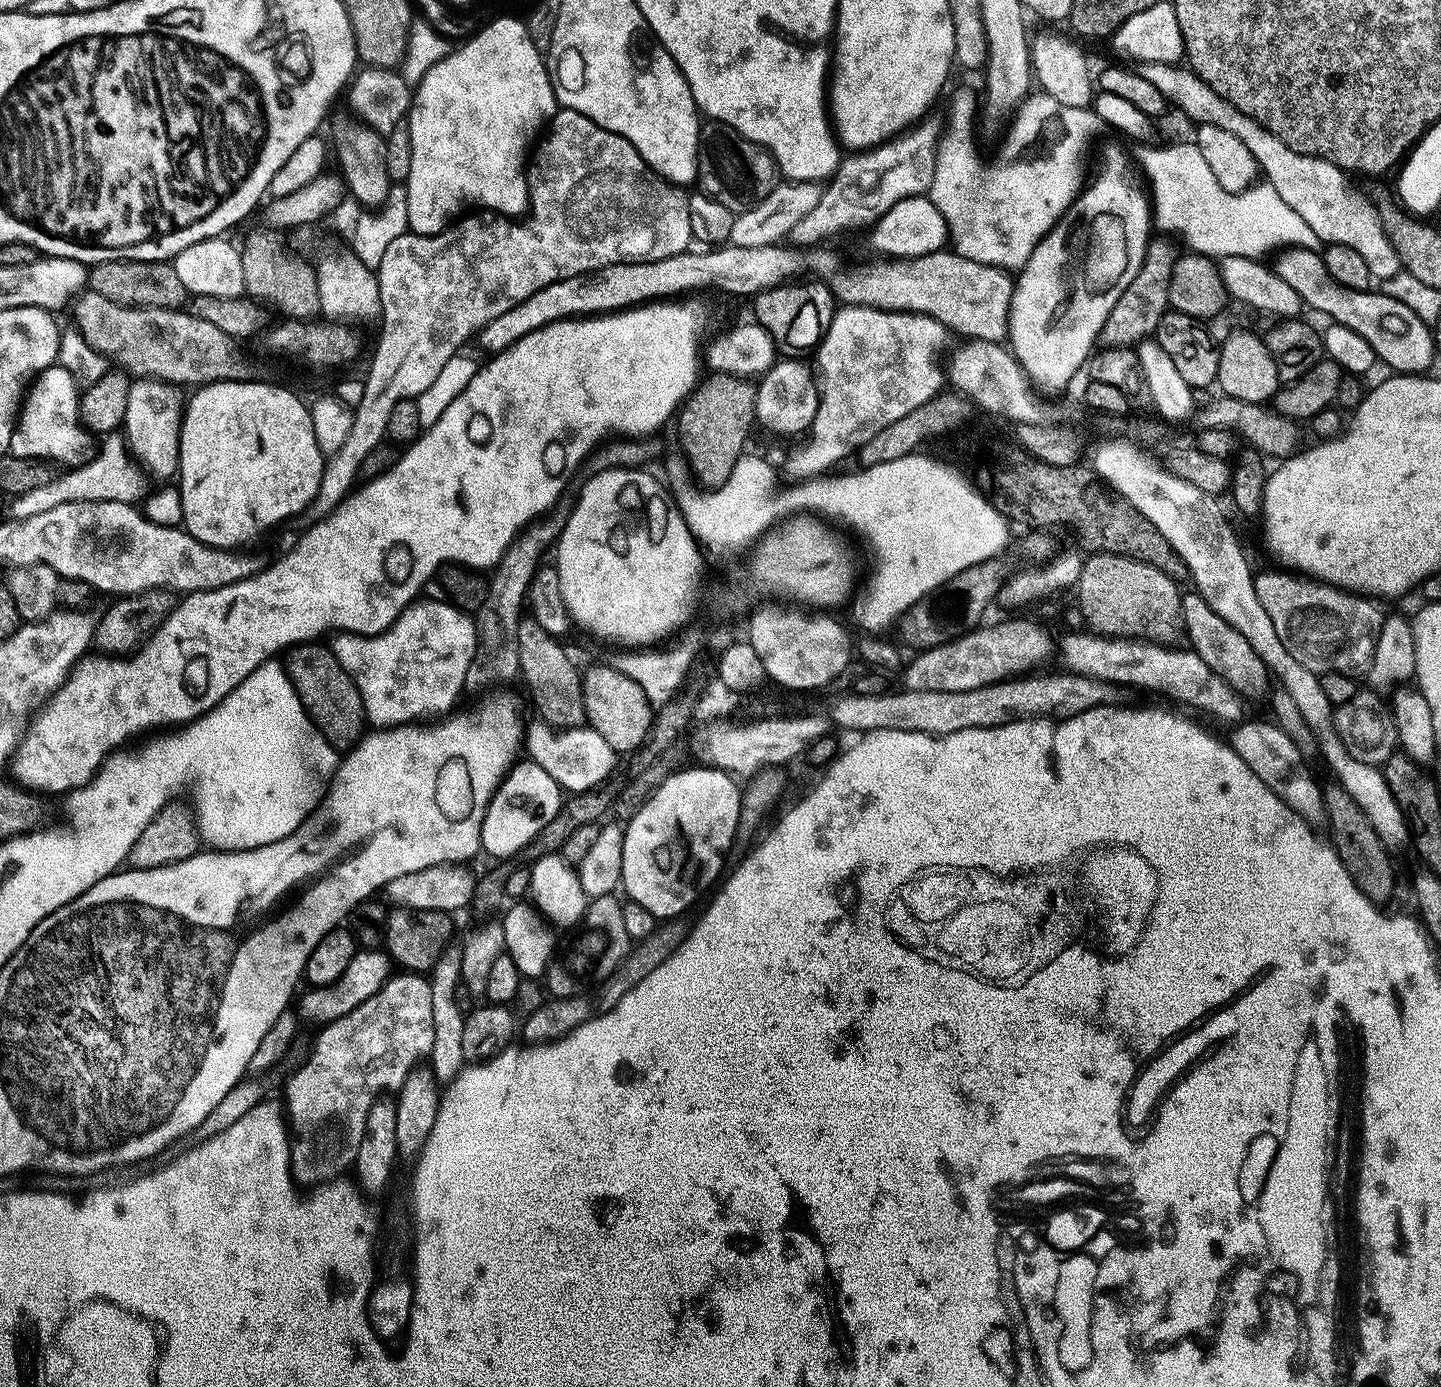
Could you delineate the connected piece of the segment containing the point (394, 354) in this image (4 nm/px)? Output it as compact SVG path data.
M384 346L374 354L368 376L365 377L365 392L360 405L355 407L354 426L341 450L335 453L325 465L319 496L313 502L310 512L316 518L332 515L348 498L359 479L364 460L387 439L391 411L402 401L416 400L427 391L430 383L428 364L430 358L422 350L411 346Z

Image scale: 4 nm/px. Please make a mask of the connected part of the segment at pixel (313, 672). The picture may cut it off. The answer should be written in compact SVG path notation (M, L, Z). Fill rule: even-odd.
M316 643L299 644L287 653L288 677L316 729L327 738L333 748L351 750L364 739L369 727L366 706L354 678L346 674L342 662L338 662L331 647L324 645L323 648Z

